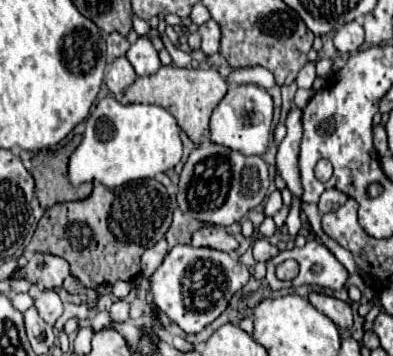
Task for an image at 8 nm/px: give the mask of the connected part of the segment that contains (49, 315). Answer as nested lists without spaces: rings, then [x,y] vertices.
[[[32,286],[30,296],[34,300],[36,310],[48,324],[54,324],[62,316],[62,300],[54,290],[40,290],[38,286]]]

